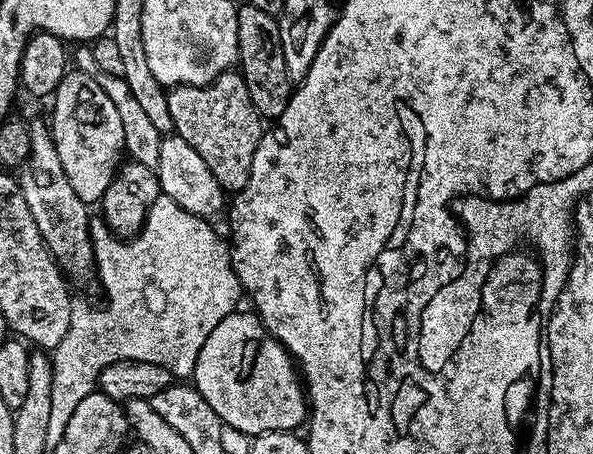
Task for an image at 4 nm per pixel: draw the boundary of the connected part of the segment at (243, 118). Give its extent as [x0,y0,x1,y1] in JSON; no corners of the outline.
[166,71,264,194]

